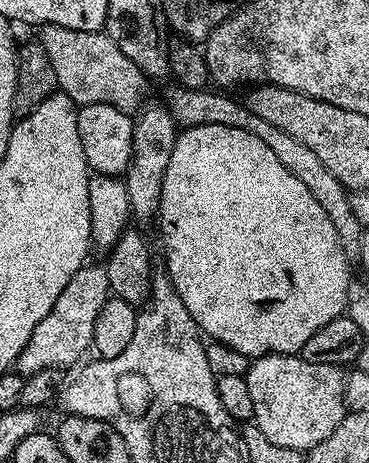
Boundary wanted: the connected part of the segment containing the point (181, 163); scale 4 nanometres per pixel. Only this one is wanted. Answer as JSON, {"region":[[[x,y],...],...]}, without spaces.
{"region":[[[203,125],[202,127],[184,129],[177,136],[176,142],[174,143],[174,151],[170,151],[170,164],[166,166],[166,179],[162,179],[162,203],[160,204],[160,212],[158,214],[159,225],[160,233],[164,236],[164,257],[168,260],[166,276],[172,282],[172,286],[178,291],[178,295],[182,299],[186,311],[190,311],[194,323],[205,338],[222,343],[226,347],[234,347],[234,351],[242,351],[242,355],[246,355],[250,359],[265,357],[268,353],[296,355],[299,354],[300,348],[306,343],[306,339],[310,339],[310,335],[314,335],[314,331],[318,331],[318,327],[326,327],[326,323],[330,323],[345,312],[350,296],[350,284],[348,285],[348,280],[351,279],[352,273],[348,270],[350,268],[350,262],[347,255],[342,251],[342,243],[338,243],[338,235],[334,231],[334,223],[330,223],[330,218],[327,217],[326,211],[322,211],[318,199],[314,199],[314,195],[310,195],[310,187],[304,186],[296,176],[290,175],[290,171],[286,171],[286,166],[282,164],[282,159],[278,159],[278,155],[274,155],[274,151],[270,151],[270,147],[266,147],[266,143],[262,143],[262,139],[258,139],[258,135],[250,135],[250,131],[242,131],[238,127]]]}

